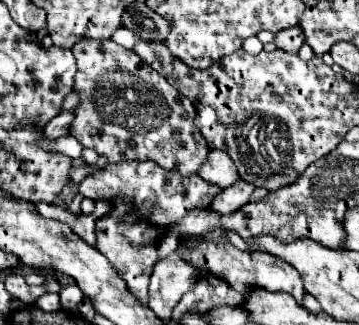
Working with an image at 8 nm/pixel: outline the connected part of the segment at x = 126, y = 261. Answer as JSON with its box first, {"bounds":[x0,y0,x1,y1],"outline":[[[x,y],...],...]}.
{"bounds":[79,161,221,305],"outline":[[[119,161],[85,177],[79,185],[83,197],[107,201],[111,211],[97,219],[97,249],[115,265],[115,271],[139,303],[147,305],[149,277],[157,261],[157,245],[167,229],[195,209],[211,205],[221,193],[219,185],[203,181],[199,175],[183,177],[175,171],[165,171],[155,161]]]}

